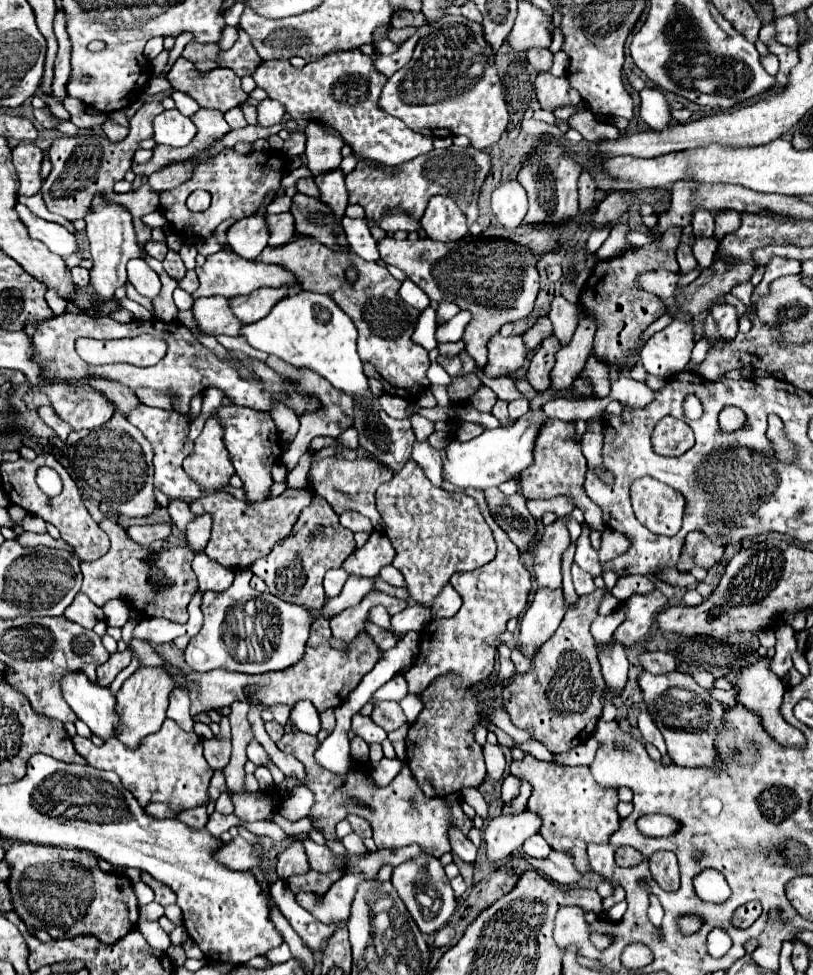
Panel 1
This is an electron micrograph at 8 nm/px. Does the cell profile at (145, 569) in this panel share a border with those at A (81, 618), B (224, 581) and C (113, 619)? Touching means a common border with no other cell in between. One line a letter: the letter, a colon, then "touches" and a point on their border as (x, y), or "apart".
A: touches (90, 599)
B: touches (193, 569)
C: touches (119, 598)

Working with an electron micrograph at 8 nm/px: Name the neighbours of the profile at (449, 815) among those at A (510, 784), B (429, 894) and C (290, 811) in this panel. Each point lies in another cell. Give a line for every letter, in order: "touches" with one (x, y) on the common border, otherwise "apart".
A: apart
B: touches (432, 855)
C: touches (314, 798)

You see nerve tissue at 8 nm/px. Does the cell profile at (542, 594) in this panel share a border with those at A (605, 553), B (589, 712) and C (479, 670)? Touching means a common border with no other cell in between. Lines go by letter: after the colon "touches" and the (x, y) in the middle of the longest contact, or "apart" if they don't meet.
A: apart
B: touches (556, 629)
C: touches (527, 603)

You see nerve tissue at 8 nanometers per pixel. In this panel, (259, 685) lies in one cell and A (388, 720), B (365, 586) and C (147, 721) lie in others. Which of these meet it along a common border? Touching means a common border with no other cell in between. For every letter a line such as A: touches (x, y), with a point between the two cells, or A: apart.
A: apart
B: touches (321, 616)
C: touches (190, 679)

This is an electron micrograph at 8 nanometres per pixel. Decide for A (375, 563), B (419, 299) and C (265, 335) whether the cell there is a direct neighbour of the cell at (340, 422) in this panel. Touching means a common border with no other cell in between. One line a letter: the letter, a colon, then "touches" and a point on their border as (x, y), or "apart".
A: apart
B: apart
C: touches (326, 379)

